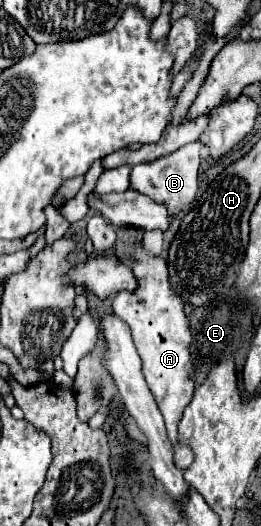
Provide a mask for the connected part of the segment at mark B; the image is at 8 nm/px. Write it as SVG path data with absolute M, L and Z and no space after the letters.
M200 141L196 143L188 143L184 147L180 147L178 151L164 155L152 163L140 163L136 167L132 167L130 173L130 187L146 197L150 197L156 203L162 203L168 213L172 217L176 217L176 213L180 209L184 209L186 205L190 205L194 201L194 195L198 191L198 167L200 167Z

